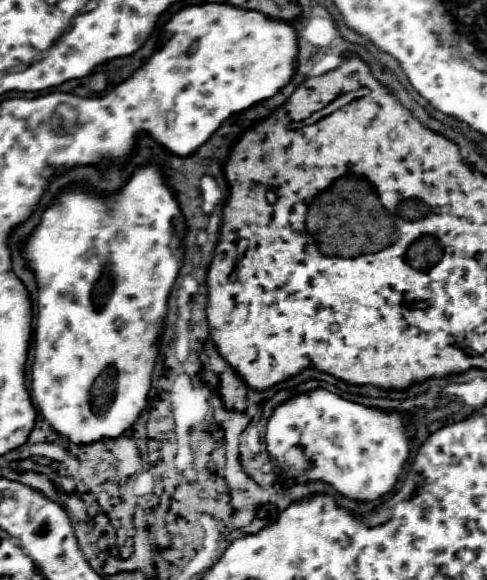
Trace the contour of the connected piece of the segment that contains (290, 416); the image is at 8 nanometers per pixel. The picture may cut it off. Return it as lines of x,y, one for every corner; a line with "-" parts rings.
317,389
279,405
267,423
265,441
275,465
281,465
289,447
301,445
305,449
309,467
303,475
295,475
295,479
321,479
331,483
345,497
371,501
393,489
403,463
409,457
411,435
413,427
407,415
363,407
325,389

